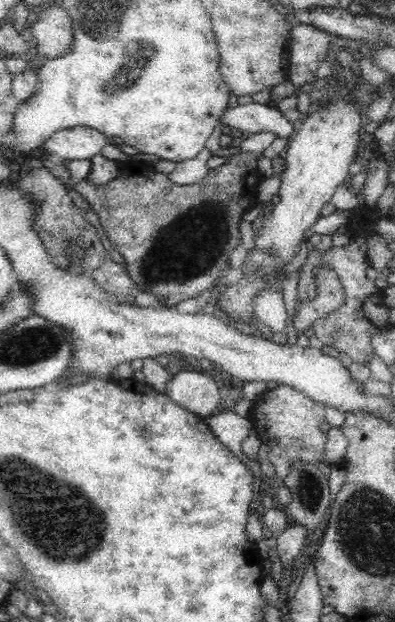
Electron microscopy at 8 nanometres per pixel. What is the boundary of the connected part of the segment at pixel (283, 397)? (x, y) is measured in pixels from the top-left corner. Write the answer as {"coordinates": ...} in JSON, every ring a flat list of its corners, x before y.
{"coordinates":[[283,384,276,389,268,389,256,402,253,402,247,418,251,420,253,430,262,437,263,442,271,443,273,439,279,439,268,456,275,468,275,474,283,479,290,473,293,459,302,459,309,463,318,463,317,461,323,459,326,438,319,430,319,425,324,421,324,417,325,412,320,403,290,385]]}

